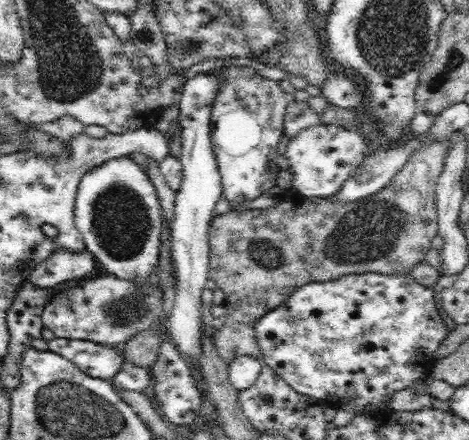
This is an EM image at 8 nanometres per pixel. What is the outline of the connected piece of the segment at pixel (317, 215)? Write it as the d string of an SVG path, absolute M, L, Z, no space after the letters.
M449 138L422 144L411 153L388 187L362 200L340 203L330 198L307 198L291 190L284 192L279 204L269 209L231 209L225 214L215 215L209 227L209 279L216 281L217 289L225 294L224 324L216 331L214 345L226 365L236 356L261 357L255 321L282 305L298 287L310 281L332 281L348 273L410 273L416 264L424 261L432 238L439 235L435 189L448 147Z

